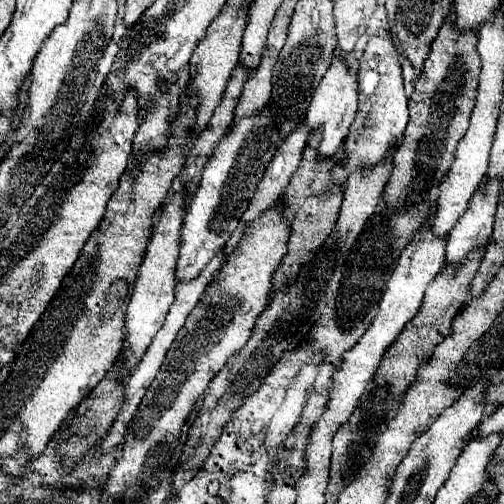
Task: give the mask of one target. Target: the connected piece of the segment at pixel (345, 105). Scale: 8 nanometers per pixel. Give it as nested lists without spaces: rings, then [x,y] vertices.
[[[335,48],[335,60],[329,66],[327,74],[323,76],[317,90],[313,92],[313,100],[309,104],[307,118],[305,118],[305,122],[309,124],[311,130],[317,130],[319,126],[323,128],[323,140],[319,144],[319,156],[327,158],[327,156],[337,154],[337,150],[343,144],[343,138],[347,136],[347,130],[349,130],[349,126],[351,126],[351,122],[355,118],[357,94],[359,94],[359,86],[357,86],[355,66],[349,66],[345,62],[345,56],[339,54],[339,48]]]

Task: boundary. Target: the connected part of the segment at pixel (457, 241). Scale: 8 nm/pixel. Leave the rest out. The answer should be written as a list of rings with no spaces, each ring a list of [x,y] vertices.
[[[499,176],[495,178],[487,178],[481,188],[471,196],[471,202],[463,214],[463,218],[459,218],[459,222],[455,224],[455,230],[451,230],[449,238],[447,238],[447,262],[449,264],[459,264],[471,250],[481,250],[487,240],[491,238],[493,232],[493,218],[495,218],[495,210],[499,204],[499,196],[503,188],[499,186]]]

